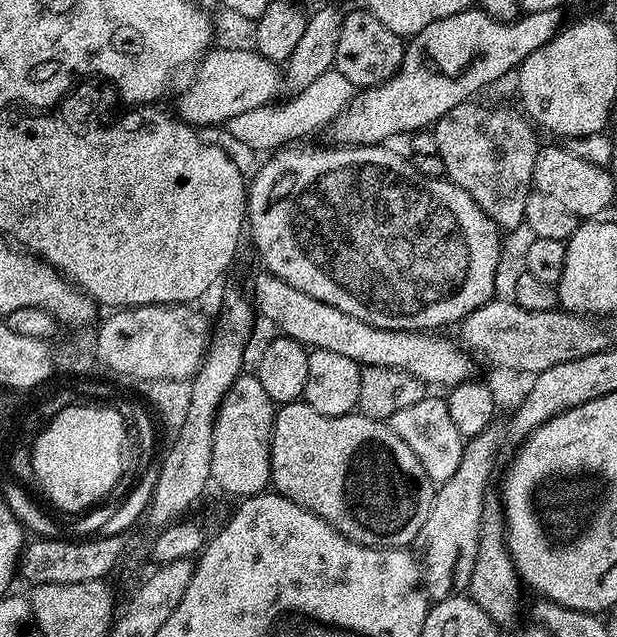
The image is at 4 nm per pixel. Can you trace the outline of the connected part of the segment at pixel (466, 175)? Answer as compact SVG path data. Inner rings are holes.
M481 101L455 105L455 109L437 120L431 130L435 137L437 155L443 157L443 165L447 165L449 182L466 191L481 206L483 213L487 213L487 217L491 217L491 221L495 221L502 232L508 233L517 226L520 228L525 222L525 198L531 190L535 157L539 150L538 132L516 106L484 107L477 102Z

